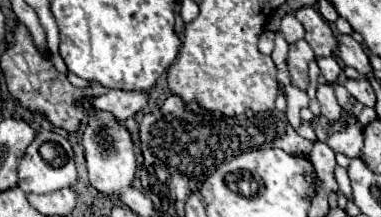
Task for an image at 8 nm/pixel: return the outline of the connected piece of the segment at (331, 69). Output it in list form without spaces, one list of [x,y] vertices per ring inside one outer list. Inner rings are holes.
[[[327,57],[327,59],[319,59],[317,63],[319,63],[319,67],[321,67],[321,73],[325,75],[325,79],[327,79],[329,83],[335,83],[335,81],[339,79],[341,67],[337,65],[337,61],[335,61],[335,59]]]

